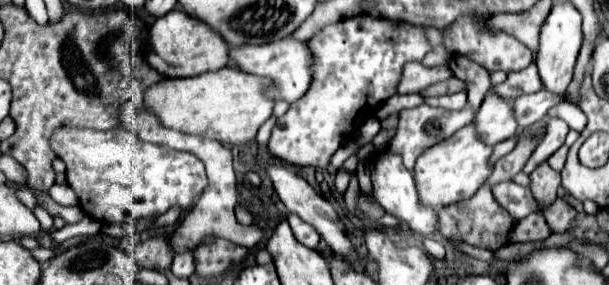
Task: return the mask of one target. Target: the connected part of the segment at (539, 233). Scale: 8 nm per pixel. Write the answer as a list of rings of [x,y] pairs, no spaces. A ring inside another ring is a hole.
[[[529,214],[521,222],[515,224],[509,234],[509,242],[531,242],[531,240],[547,240],[553,234],[543,214]]]

